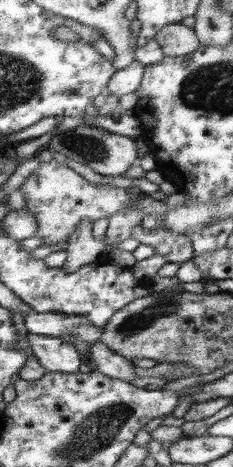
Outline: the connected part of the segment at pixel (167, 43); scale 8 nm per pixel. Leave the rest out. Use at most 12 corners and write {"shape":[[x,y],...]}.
{"shape":[[182,23],[163,26],[153,39],[166,57],[183,57],[202,45]]}

